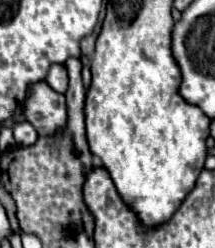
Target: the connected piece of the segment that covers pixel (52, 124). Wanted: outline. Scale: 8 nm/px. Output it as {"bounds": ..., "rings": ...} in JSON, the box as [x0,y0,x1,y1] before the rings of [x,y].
{"bounds":[23,81,67,137],"rings":[[[39,81],[33,85],[31,95],[23,103],[23,113],[39,135],[49,137],[61,133],[67,125],[65,95],[53,91],[47,81]]]}

